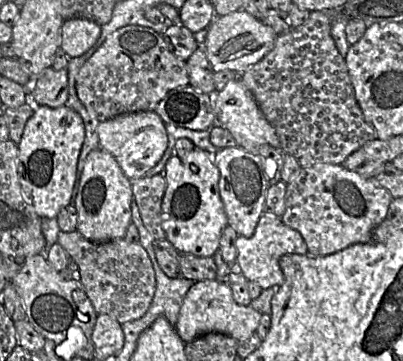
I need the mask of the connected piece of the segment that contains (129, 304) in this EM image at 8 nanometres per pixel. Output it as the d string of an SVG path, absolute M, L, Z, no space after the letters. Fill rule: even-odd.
M78 230L60 231L57 242L65 249L79 267L80 280L97 314L108 314L121 325L142 317L148 310L156 290L156 278L152 262L147 251L138 243L131 243L125 238L96 243L87 240Z

